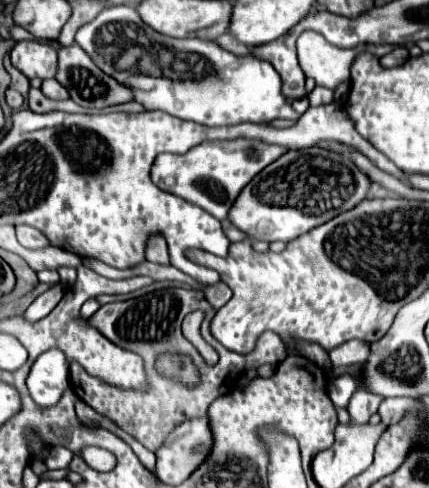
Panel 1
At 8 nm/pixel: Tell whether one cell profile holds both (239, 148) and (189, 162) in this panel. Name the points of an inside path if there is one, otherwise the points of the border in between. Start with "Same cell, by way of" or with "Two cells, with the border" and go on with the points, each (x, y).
Same cell, by way of (224, 144)

